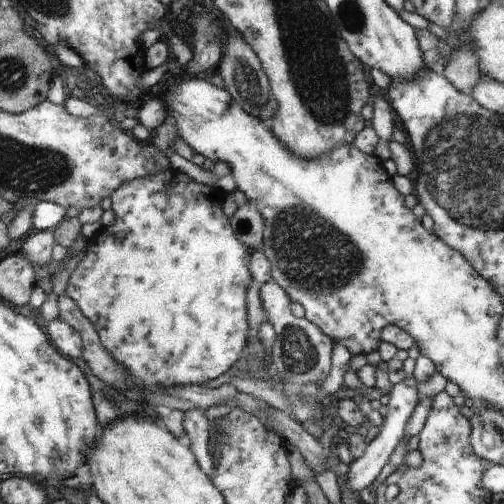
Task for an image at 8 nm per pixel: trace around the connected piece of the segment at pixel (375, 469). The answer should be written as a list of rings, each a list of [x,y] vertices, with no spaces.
[[[414,377],[404,378],[402,382],[398,382],[398,384],[394,384],[392,386],[392,390],[390,394],[390,402],[388,403],[388,413],[384,418],[384,422],[381,426],[380,432],[368,444],[366,451],[358,460],[355,460],[350,465],[350,471],[348,472],[348,478],[346,478],[346,488],[348,488],[348,493],[352,492],[353,494],[356,492],[361,492],[364,488],[368,488],[368,486],[372,485],[378,475],[386,466],[386,462],[390,459],[390,456],[394,450],[396,450],[396,446],[400,444],[400,440],[403,439],[404,430],[407,425],[409,418],[412,416],[417,403],[419,402],[421,396],[418,393],[418,383],[416,382]]]

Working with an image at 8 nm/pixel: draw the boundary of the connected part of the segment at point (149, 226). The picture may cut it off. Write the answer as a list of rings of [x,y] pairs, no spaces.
[[[166,168],[156,176],[132,180],[115,193],[109,199],[114,210],[116,221],[114,224],[103,228],[96,233],[85,250],[86,256],[82,264],[76,266],[72,279],[70,280],[67,295],[69,295],[81,308],[86,317],[96,326],[104,347],[112,352],[112,356],[121,364],[128,366],[132,372],[132,380],[142,388],[142,390],[158,390],[158,388],[177,388],[180,386],[190,386],[190,384],[200,384],[210,386],[214,381],[219,380],[223,375],[232,371],[240,361],[247,347],[247,340],[250,338],[250,322],[248,318],[248,295],[254,276],[251,272],[251,255],[244,242],[236,238],[232,217],[226,216],[224,210],[225,193],[212,186],[201,184],[194,180],[190,174],[185,174],[175,168]]]

